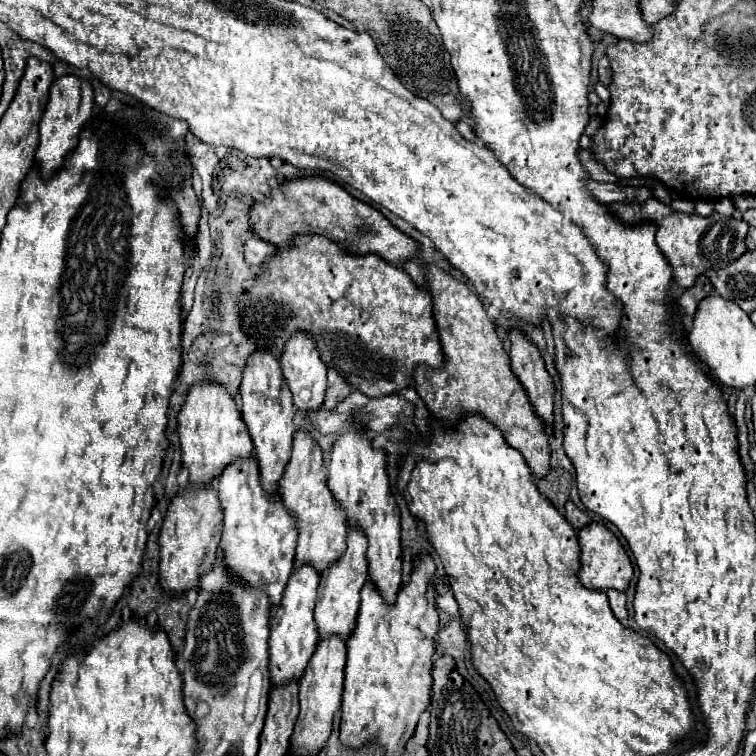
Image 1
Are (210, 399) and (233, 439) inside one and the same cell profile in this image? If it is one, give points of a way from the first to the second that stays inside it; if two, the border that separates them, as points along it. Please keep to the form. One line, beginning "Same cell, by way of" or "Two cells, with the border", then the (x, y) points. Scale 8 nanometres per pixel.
Same cell, by way of (216, 425), (226, 430), (232, 440)

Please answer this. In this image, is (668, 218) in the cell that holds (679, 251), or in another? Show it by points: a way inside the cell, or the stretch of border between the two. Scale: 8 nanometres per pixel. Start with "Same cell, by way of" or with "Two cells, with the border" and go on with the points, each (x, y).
Same cell, by way of (680, 234)

